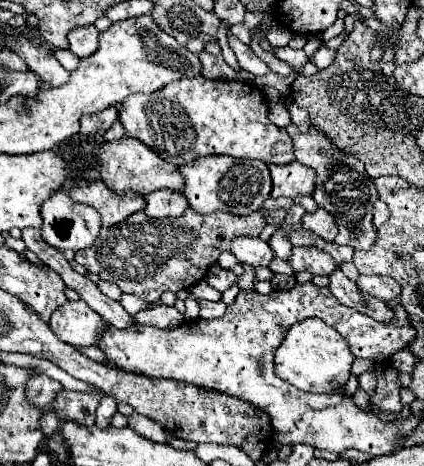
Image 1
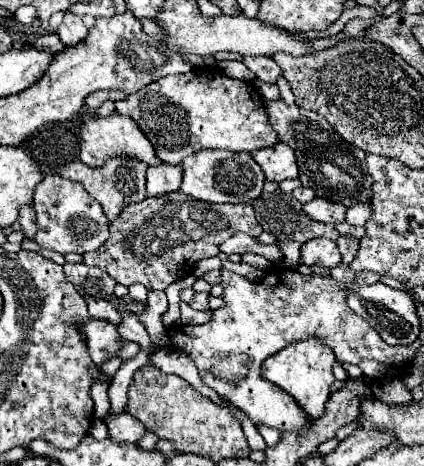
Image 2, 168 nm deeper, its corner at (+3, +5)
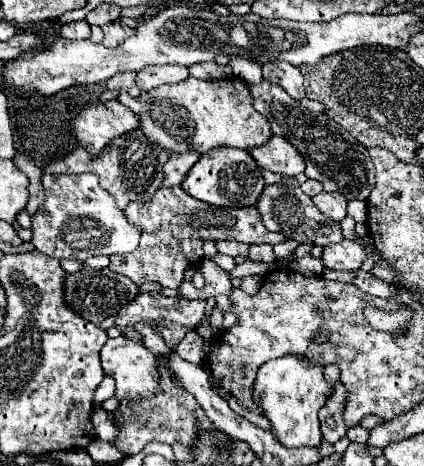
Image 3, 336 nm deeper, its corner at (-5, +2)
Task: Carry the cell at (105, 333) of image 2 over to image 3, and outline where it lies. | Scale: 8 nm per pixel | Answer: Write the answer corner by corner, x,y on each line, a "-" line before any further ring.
124,336
118,338
110,338
102,350
100,350
100,364
104,368
104,374
112,376
116,382
116,398
118,400
144,400
144,398
152,398
156,394
158,388
158,362
152,356
152,352
148,352
142,344
136,344
134,340
128,340

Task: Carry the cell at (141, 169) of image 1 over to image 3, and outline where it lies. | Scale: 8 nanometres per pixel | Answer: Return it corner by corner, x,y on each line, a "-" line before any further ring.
118,100
86,104
72,120
72,134
92,156
116,136
134,128
138,128
138,118

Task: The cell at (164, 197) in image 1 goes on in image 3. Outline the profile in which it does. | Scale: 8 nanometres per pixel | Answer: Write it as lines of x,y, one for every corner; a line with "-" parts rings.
198,152
172,154
170,160
164,164
164,176
166,176
164,186
178,186
198,158
200,158

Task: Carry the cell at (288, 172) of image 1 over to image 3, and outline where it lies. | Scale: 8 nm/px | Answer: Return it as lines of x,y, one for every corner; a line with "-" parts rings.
272,136
268,144
262,144
260,148
252,148
248,152
260,168
266,168
270,172
288,174
288,176
296,176
304,172
304,158
282,136

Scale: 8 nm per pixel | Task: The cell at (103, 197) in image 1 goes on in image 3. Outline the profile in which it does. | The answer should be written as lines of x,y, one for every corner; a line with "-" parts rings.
132,130
124,136
118,136
112,140
112,144
104,146
104,150
98,156
90,156
84,148
76,146
70,154
66,154
60,160
52,160
48,166
42,168
42,172
54,172
54,174
82,174
82,172
96,172
100,176
102,188
106,188
118,202
118,206
124,210
128,202
140,200
146,202
154,196
154,192
162,186
164,174
162,166
168,160
168,152
160,148
160,144
152,144
142,130

